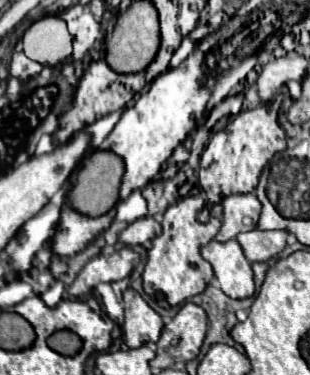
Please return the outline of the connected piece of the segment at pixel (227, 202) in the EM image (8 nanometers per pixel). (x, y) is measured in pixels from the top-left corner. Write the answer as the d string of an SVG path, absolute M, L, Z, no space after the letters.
M253 192L227 196L227 198L223 198L221 204L223 204L223 226L217 234L219 242L227 242L227 240L235 238L237 234L249 230L249 226L243 224L245 218L251 218L253 222L259 220L261 202L257 200L257 196Z

